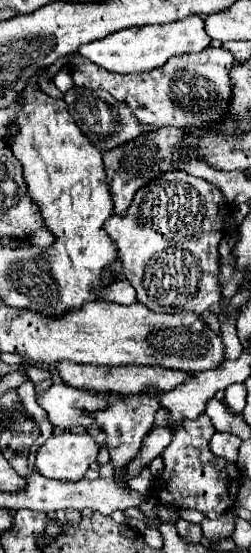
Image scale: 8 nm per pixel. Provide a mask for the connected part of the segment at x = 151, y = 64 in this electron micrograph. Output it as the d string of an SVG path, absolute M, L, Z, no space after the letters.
M190 16L184 20L176 20L170 24L154 24L154 26L132 26L118 32L108 34L96 42L80 46L78 54L92 60L94 64L110 70L110 72L144 72L154 70L166 64L176 54L190 54L200 52L210 46L210 36L204 30L204 20L200 16Z

